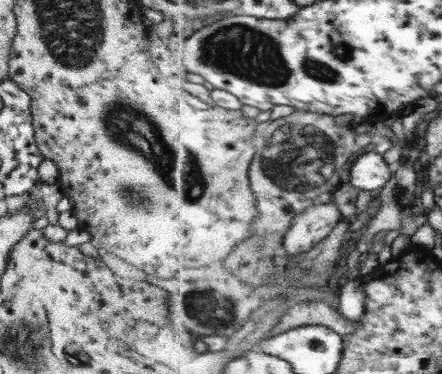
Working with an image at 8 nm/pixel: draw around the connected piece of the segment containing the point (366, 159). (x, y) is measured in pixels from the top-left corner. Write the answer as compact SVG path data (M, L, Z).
M376 151L357 154L350 170L352 185L361 191L383 188L393 174L382 154L377 154Z

